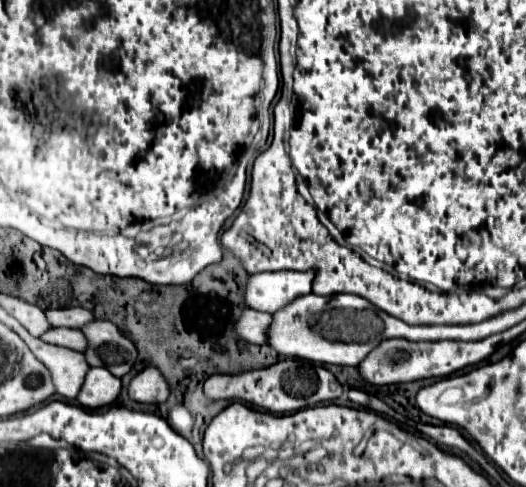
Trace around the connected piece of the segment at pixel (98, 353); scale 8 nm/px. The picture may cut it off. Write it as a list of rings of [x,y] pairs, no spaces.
[[[96,320],[86,324],[82,332],[88,336],[88,350],[84,354],[90,366],[108,368],[118,378],[132,370],[138,358],[138,350],[134,342],[118,330],[116,324]]]

